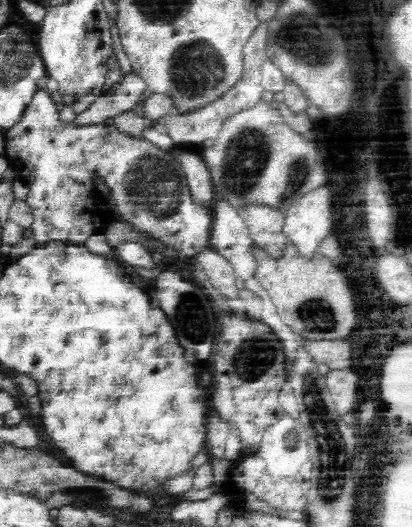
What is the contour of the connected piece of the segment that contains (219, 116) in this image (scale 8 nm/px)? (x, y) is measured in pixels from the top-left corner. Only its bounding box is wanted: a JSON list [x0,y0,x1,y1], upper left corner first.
[131,22,268,146]

